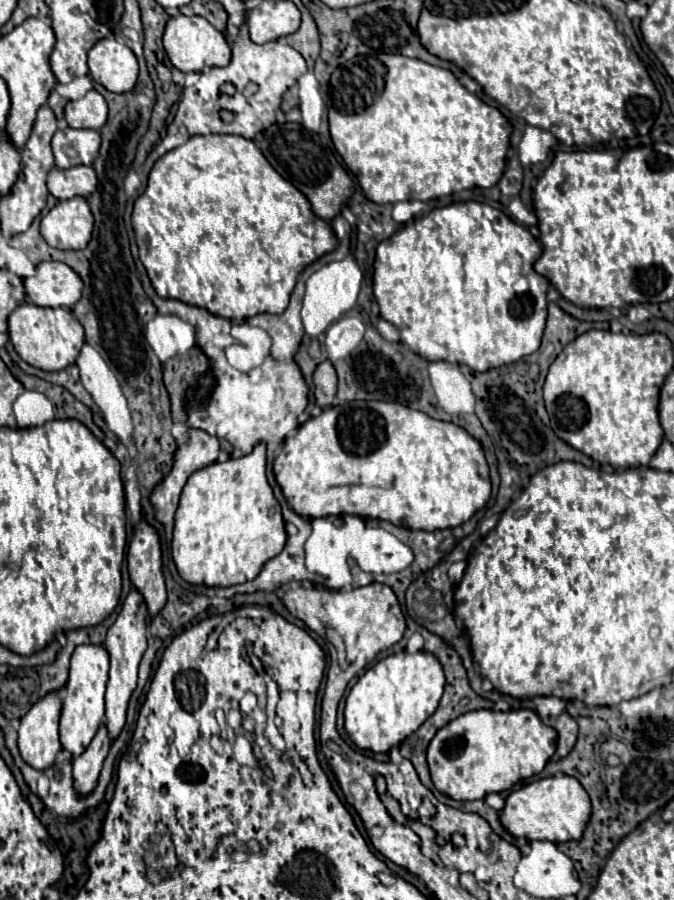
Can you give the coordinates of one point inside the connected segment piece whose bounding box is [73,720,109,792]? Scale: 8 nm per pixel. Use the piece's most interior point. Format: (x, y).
(86, 767)

